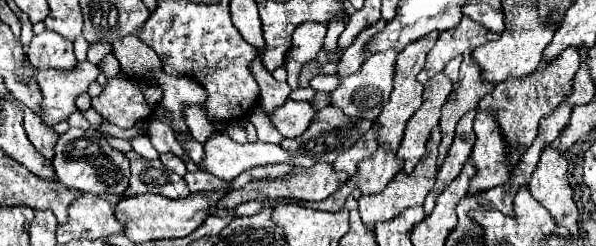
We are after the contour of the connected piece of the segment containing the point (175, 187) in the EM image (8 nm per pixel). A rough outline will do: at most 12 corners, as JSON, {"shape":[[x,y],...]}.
{"shape":[[133,150],[131,194],[165,198],[189,196],[185,180],[161,160],[145,160]]}

